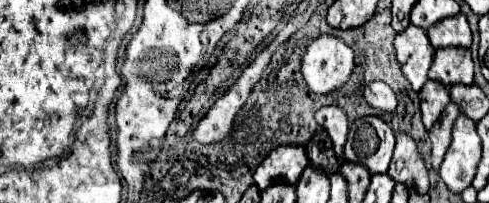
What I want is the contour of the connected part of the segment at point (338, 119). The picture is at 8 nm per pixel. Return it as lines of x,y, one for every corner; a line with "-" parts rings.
327,105
327,107
321,107
315,113
315,119
317,119
319,127
323,127
329,133
329,137
333,141
333,147
335,147
335,157
343,163
345,161
343,147
345,147
347,131
349,131
347,113
341,107
337,107
337,105

